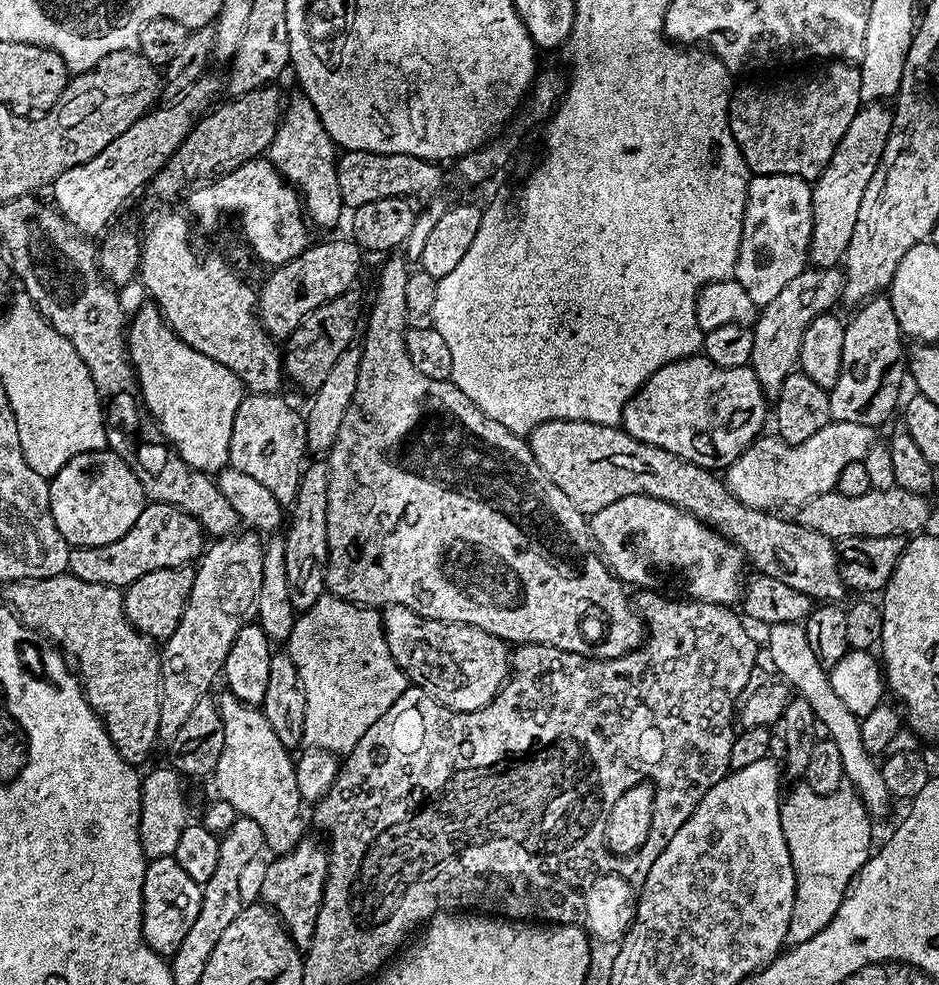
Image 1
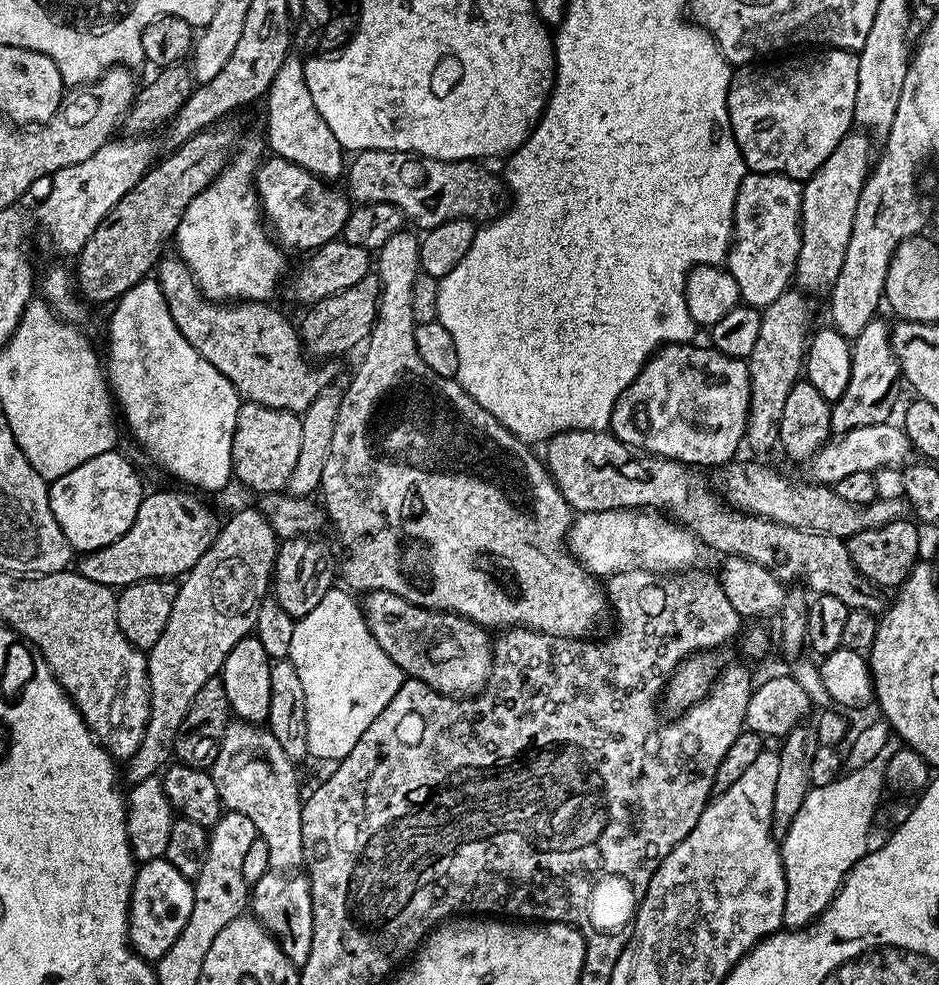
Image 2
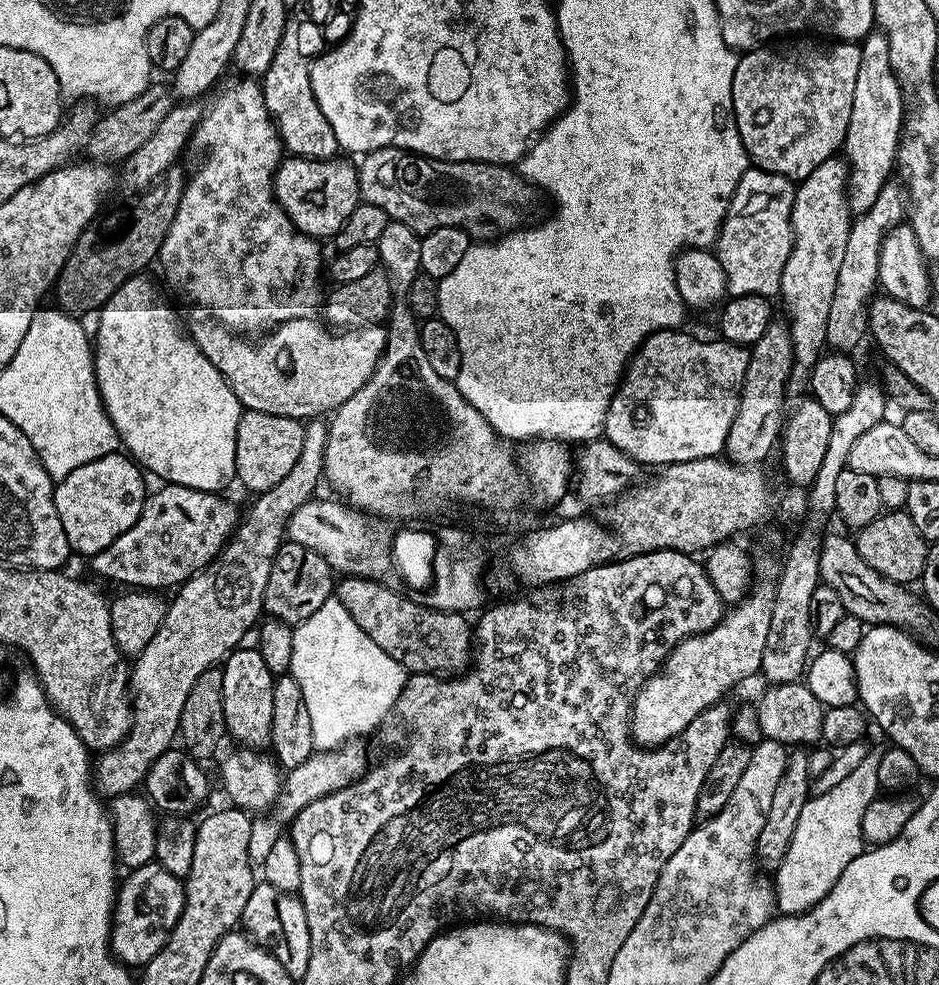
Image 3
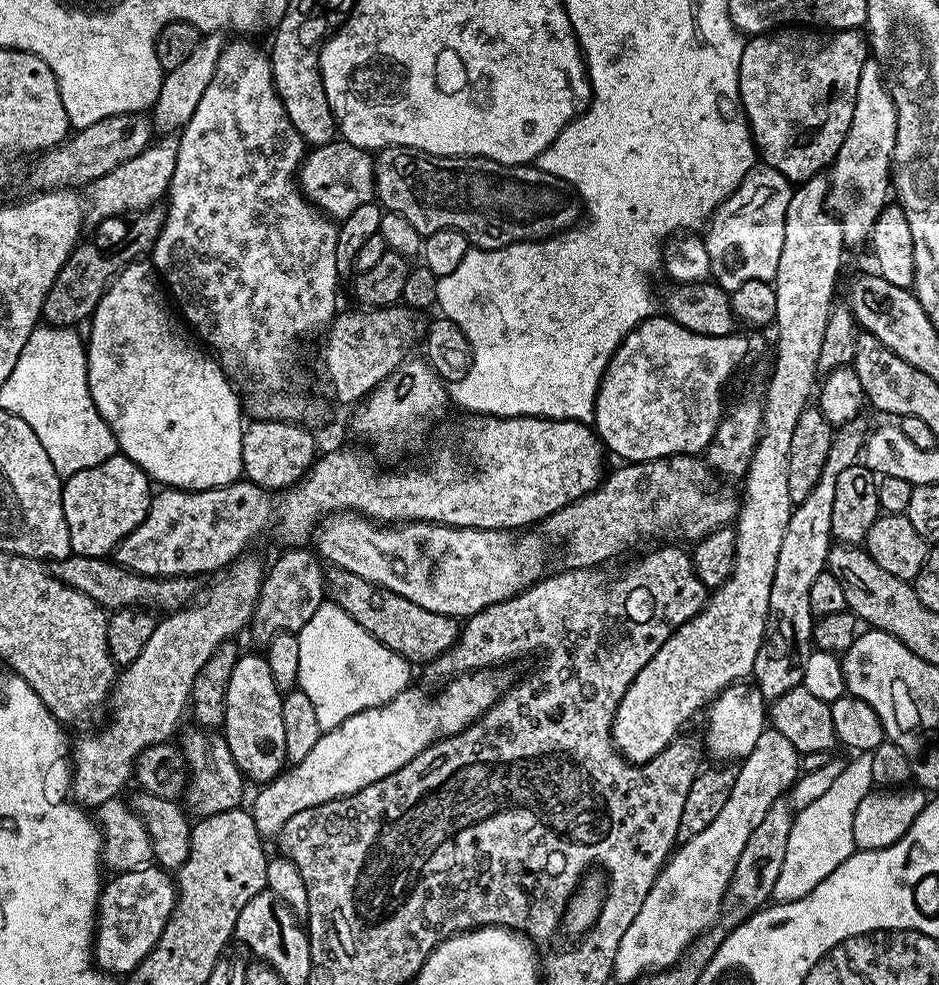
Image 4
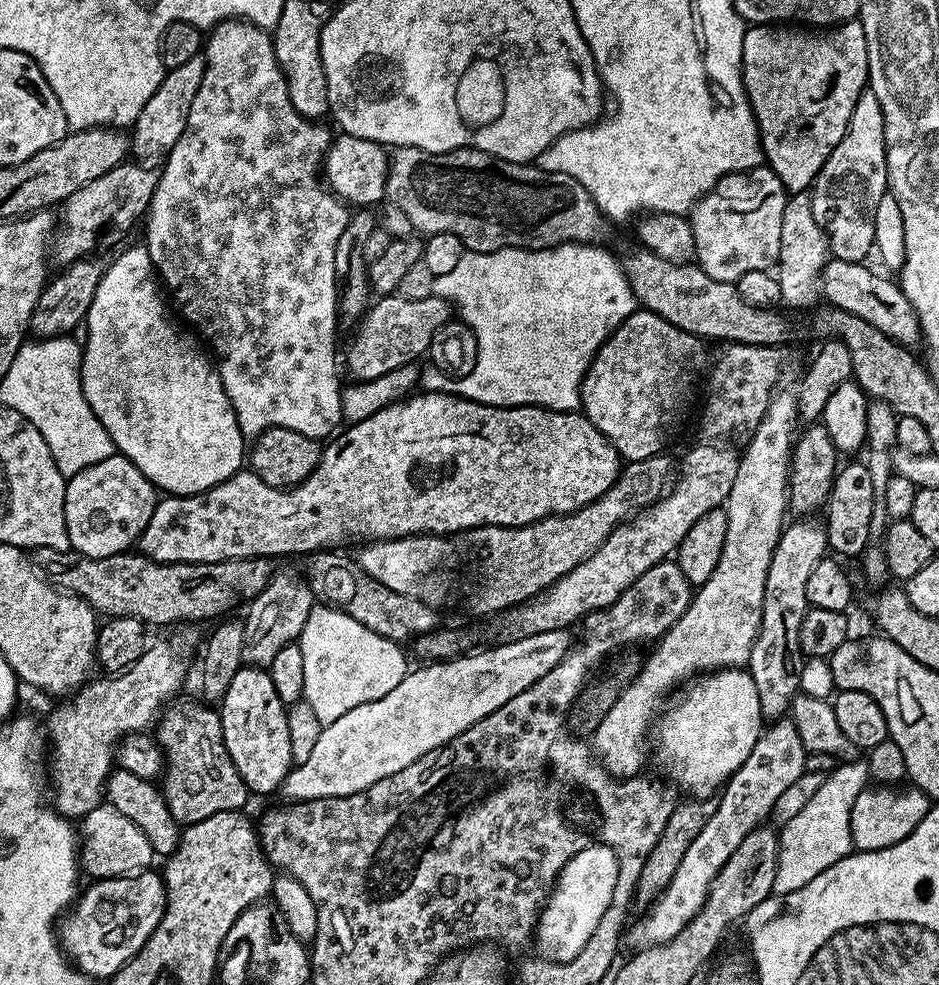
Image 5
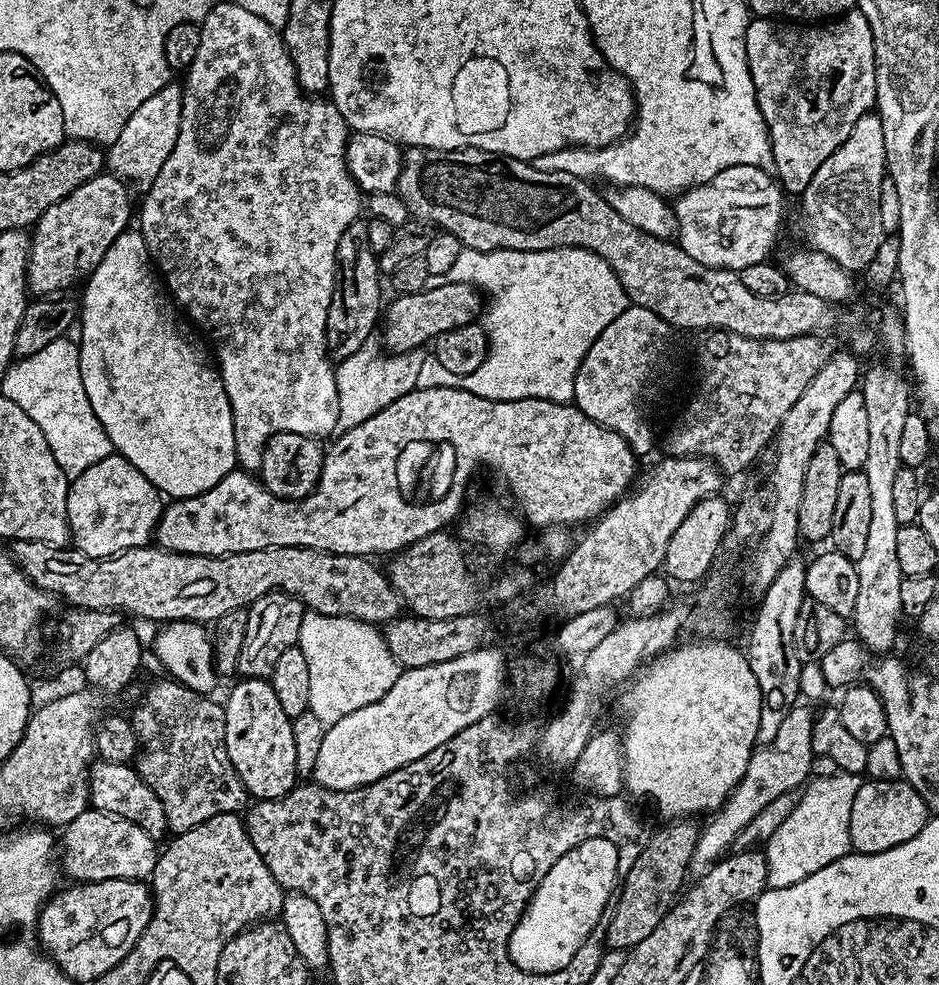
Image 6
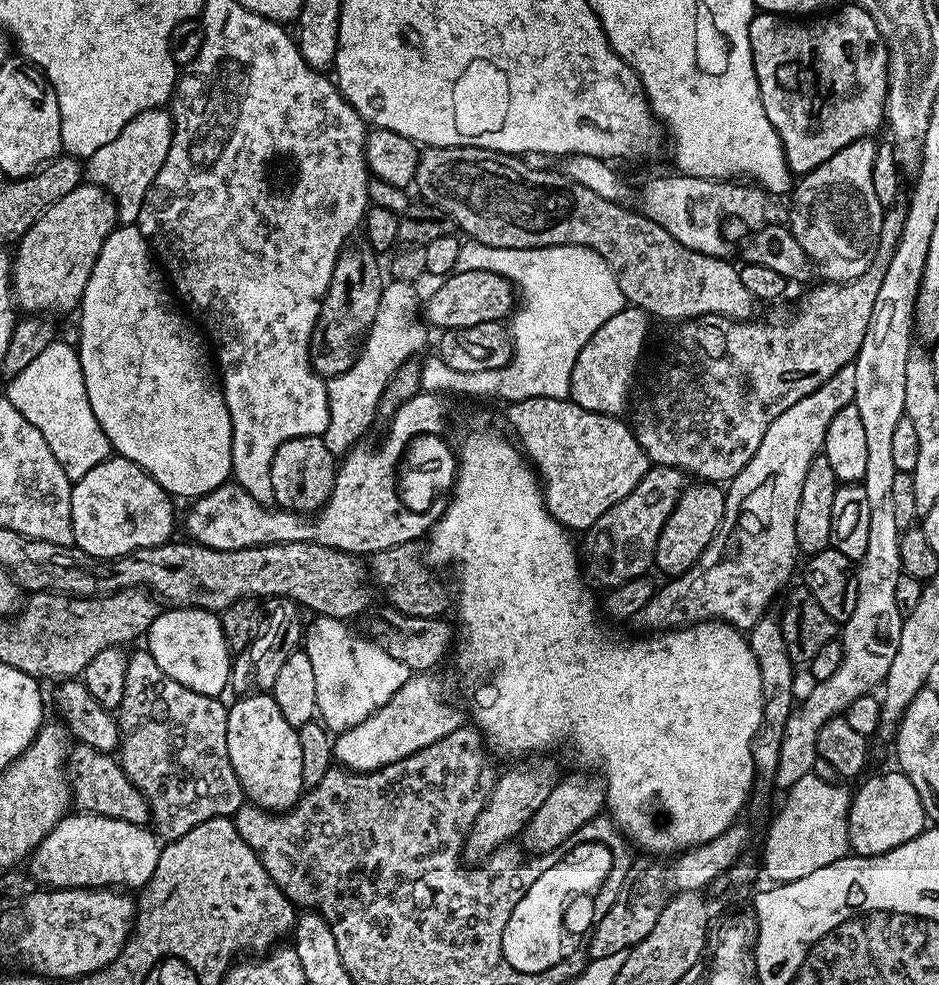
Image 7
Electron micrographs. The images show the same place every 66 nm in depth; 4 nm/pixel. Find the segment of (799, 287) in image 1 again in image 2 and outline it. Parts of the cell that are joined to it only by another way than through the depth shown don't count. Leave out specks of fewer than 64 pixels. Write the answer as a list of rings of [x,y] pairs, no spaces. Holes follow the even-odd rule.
[[[789,290],[783,292],[778,298],[774,298],[774,302],[770,302],[761,311],[760,317],[762,318],[762,327],[758,329],[758,338],[754,345],[754,350],[750,350],[747,359],[748,373],[750,374],[750,410],[748,411],[748,425],[744,431],[744,440],[746,441],[747,447],[749,444],[749,446],[756,452],[768,452],[772,447],[775,449],[780,439],[780,419],[782,418],[782,409],[786,406],[786,397],[790,394],[790,390],[793,386],[801,379],[804,371],[804,357],[806,355],[808,338],[810,335],[810,327],[808,328],[808,323],[812,320],[812,300],[813,297],[803,290]]]

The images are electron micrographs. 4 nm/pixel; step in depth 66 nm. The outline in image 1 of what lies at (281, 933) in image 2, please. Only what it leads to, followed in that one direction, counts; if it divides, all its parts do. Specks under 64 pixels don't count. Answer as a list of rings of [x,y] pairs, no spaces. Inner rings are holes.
[[[305,838],[297,842],[287,854],[280,854],[269,863],[266,878],[262,882],[260,900],[267,904],[280,920],[297,948],[307,949],[314,938],[314,926],[318,910],[324,901],[324,884],[328,880],[330,852],[316,840]]]

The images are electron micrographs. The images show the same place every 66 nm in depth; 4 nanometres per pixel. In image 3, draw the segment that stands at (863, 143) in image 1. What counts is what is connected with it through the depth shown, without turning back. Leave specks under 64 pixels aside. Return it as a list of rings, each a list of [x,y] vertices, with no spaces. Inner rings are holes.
[[[839,155],[826,158],[806,179],[796,184],[796,197],[792,207],[792,249],[790,258],[786,258],[786,270],[782,270],[779,299],[784,299],[788,307],[786,323],[792,339],[792,377],[788,382],[789,393],[802,389],[808,383],[808,377],[820,357],[825,353],[828,339],[826,326],[830,318],[830,302],[834,299],[834,286],[838,282],[838,270],[842,267],[842,257],[846,251],[846,238],[850,230],[854,213],[848,207],[848,162]]]

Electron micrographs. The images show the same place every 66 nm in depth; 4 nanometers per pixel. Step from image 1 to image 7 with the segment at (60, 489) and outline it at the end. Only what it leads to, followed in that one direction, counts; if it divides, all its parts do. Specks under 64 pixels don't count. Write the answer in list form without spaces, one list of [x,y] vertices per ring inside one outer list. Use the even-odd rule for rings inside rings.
[[[119,454],[109,455],[108,459],[98,462],[94,470],[82,474],[80,480],[72,485],[72,529],[73,545],[86,554],[96,556],[99,560],[113,560],[115,556],[125,556],[134,550],[156,548],[173,539],[172,527],[177,527],[178,512],[172,509],[173,497],[146,470]]]

